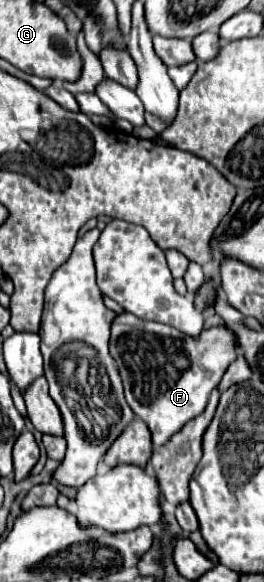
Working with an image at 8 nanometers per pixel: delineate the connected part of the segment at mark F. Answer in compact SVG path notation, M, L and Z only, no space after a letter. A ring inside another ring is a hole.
M126 311L112 321L110 355L124 383L124 397L134 415L148 425L154 447L164 445L204 411L210 391L236 359L234 333L228 329L208 329L202 331L202 337L192 339L170 325L144 321Z

